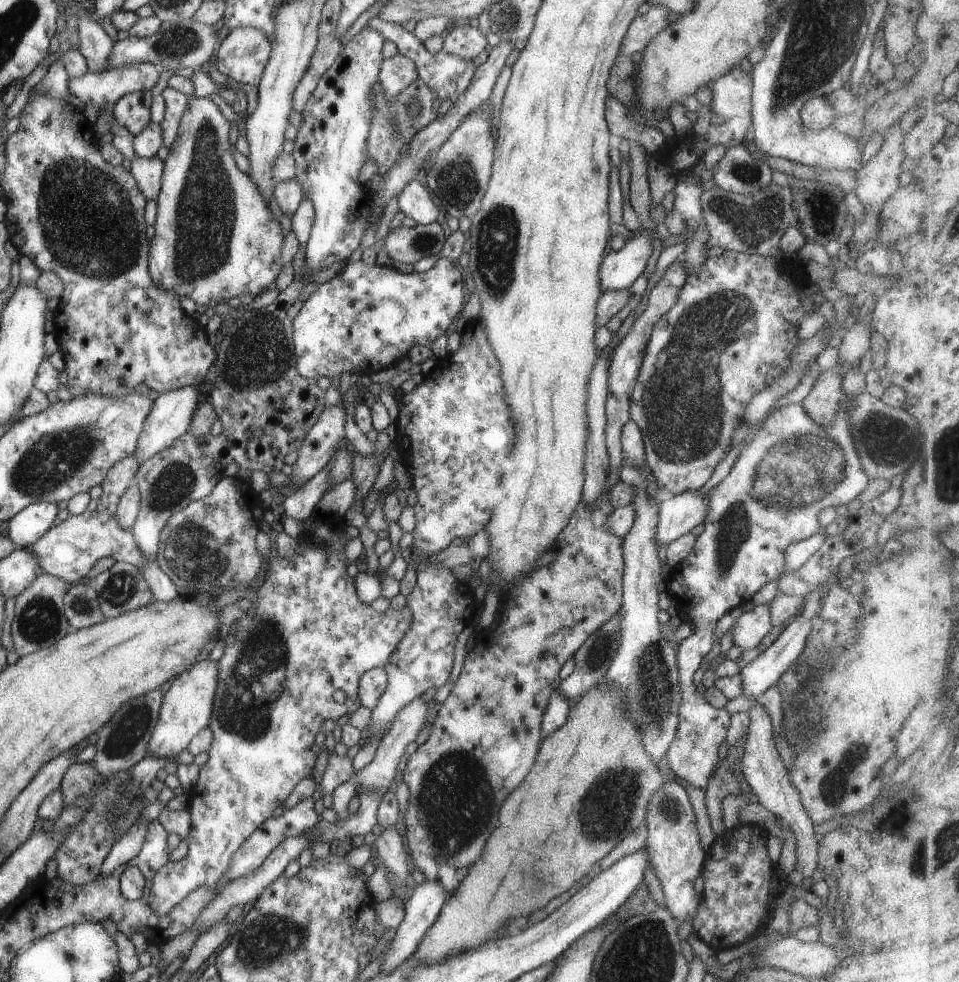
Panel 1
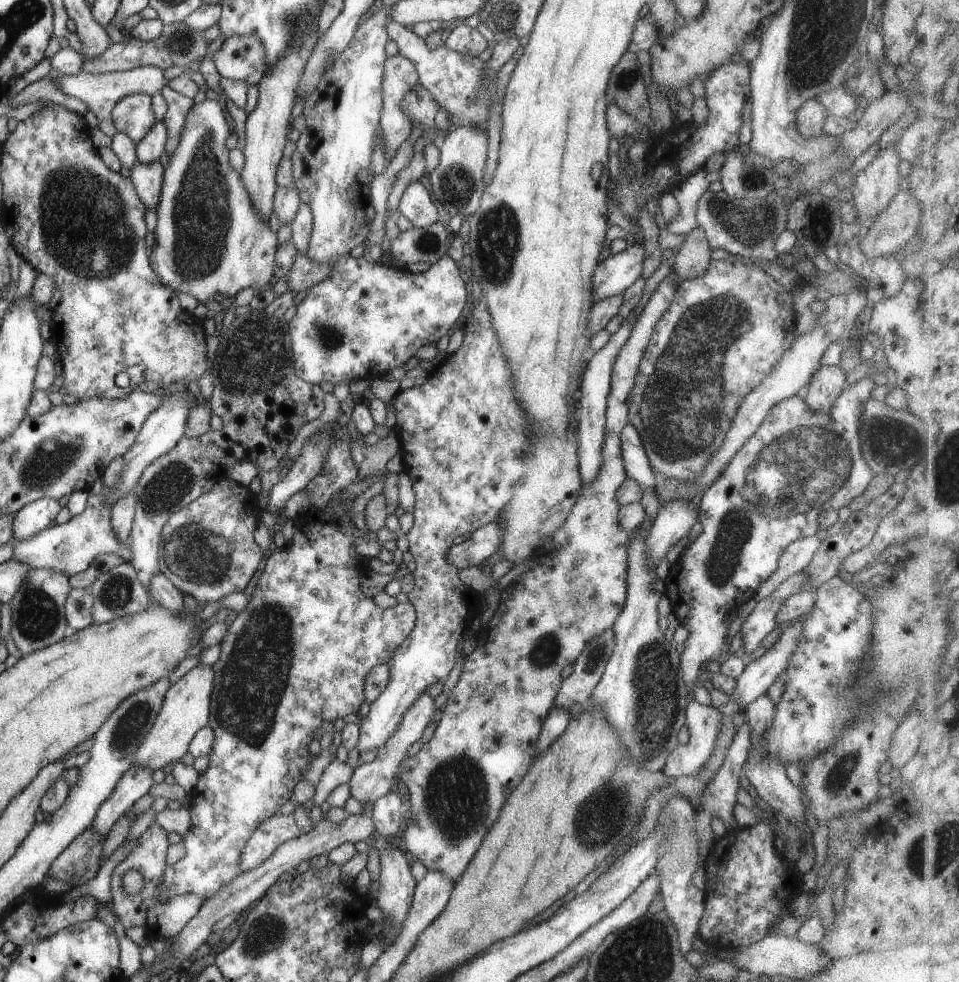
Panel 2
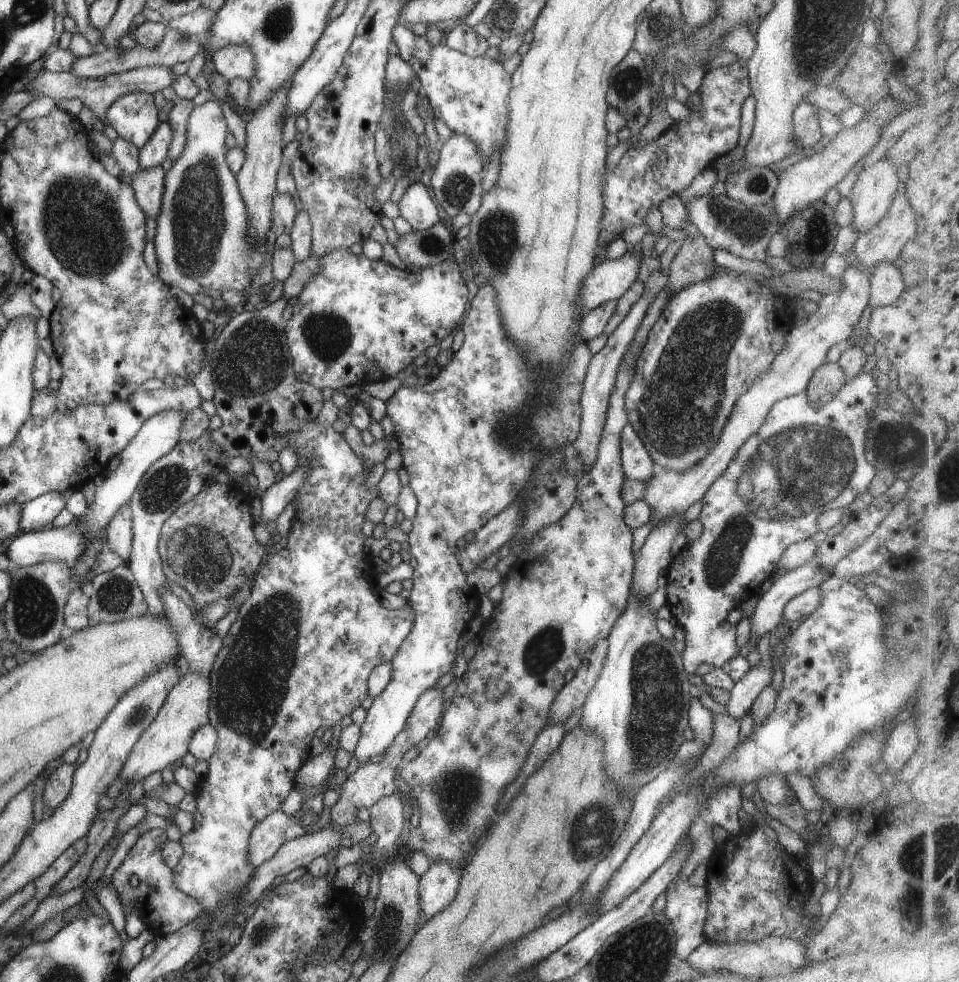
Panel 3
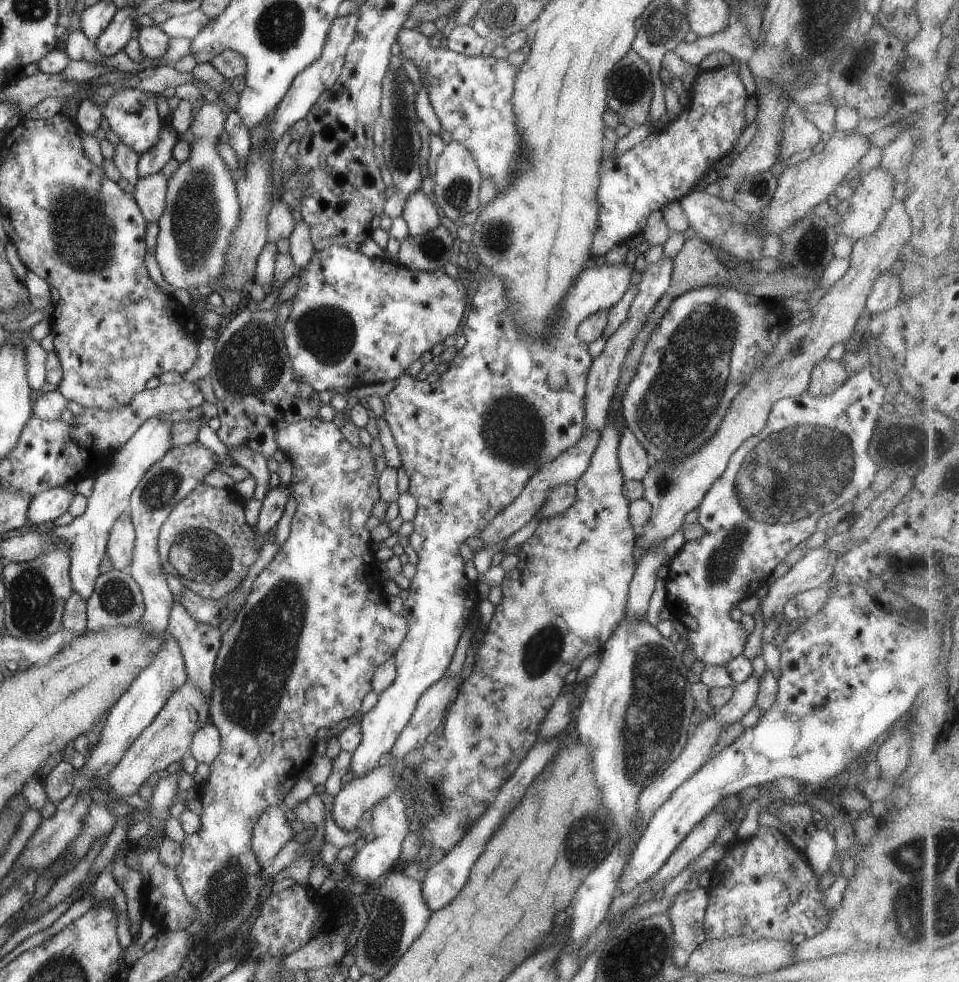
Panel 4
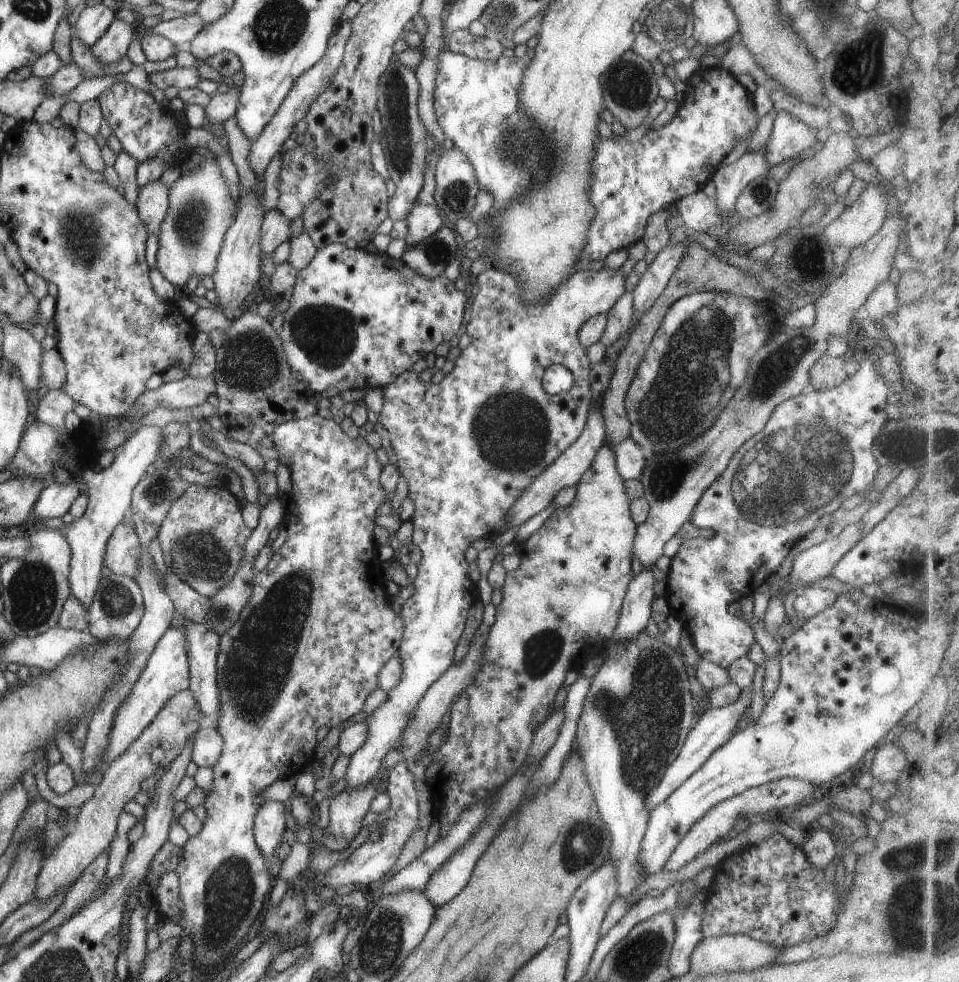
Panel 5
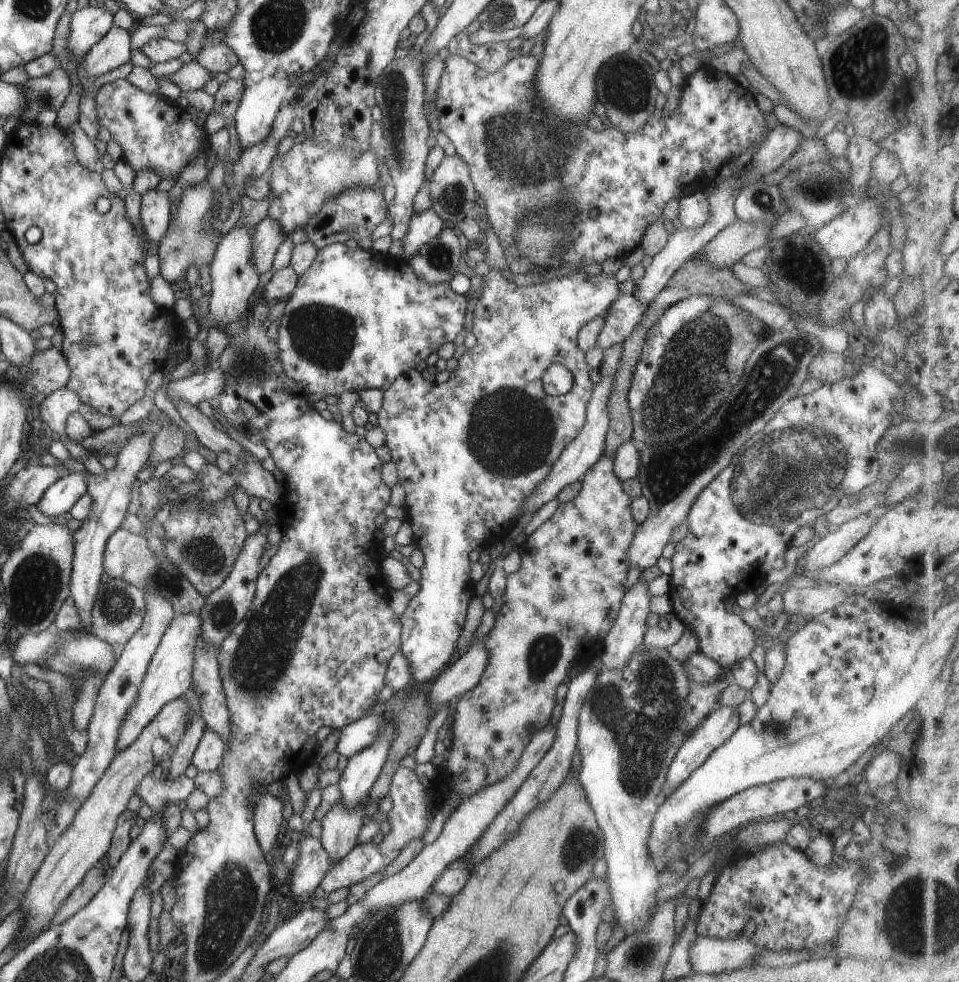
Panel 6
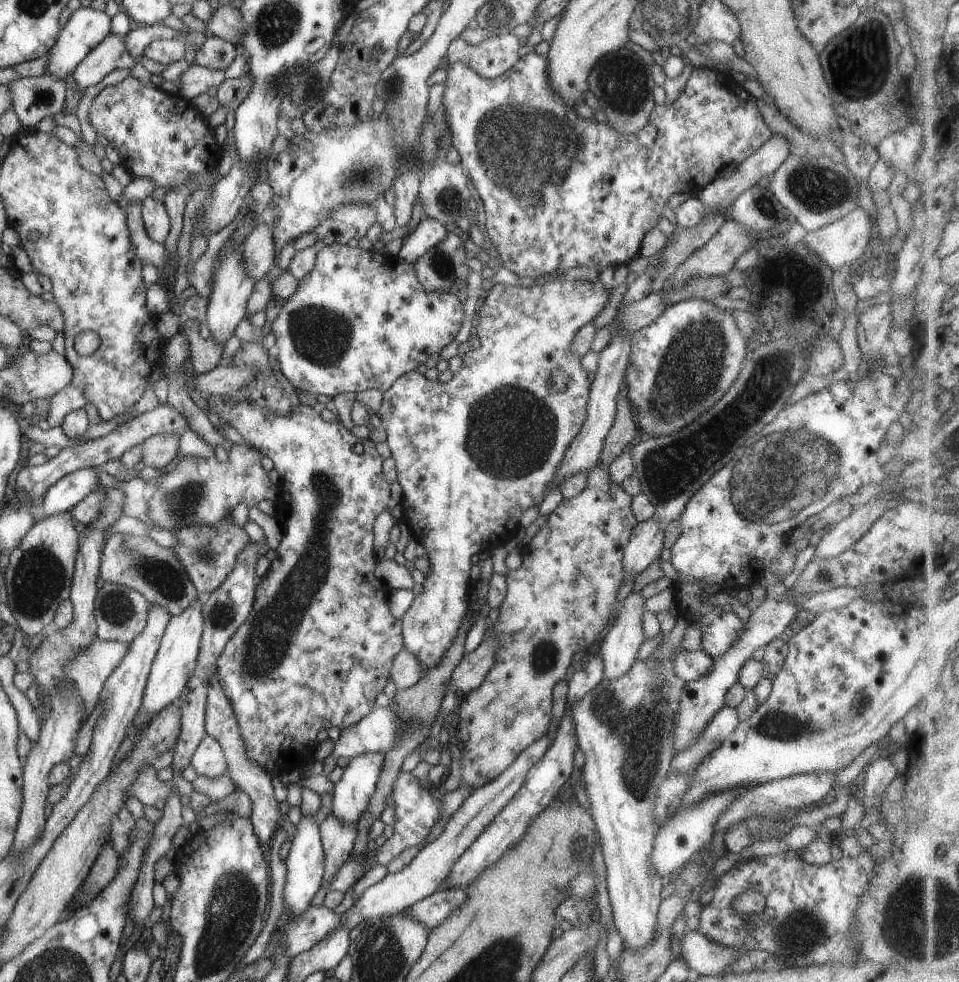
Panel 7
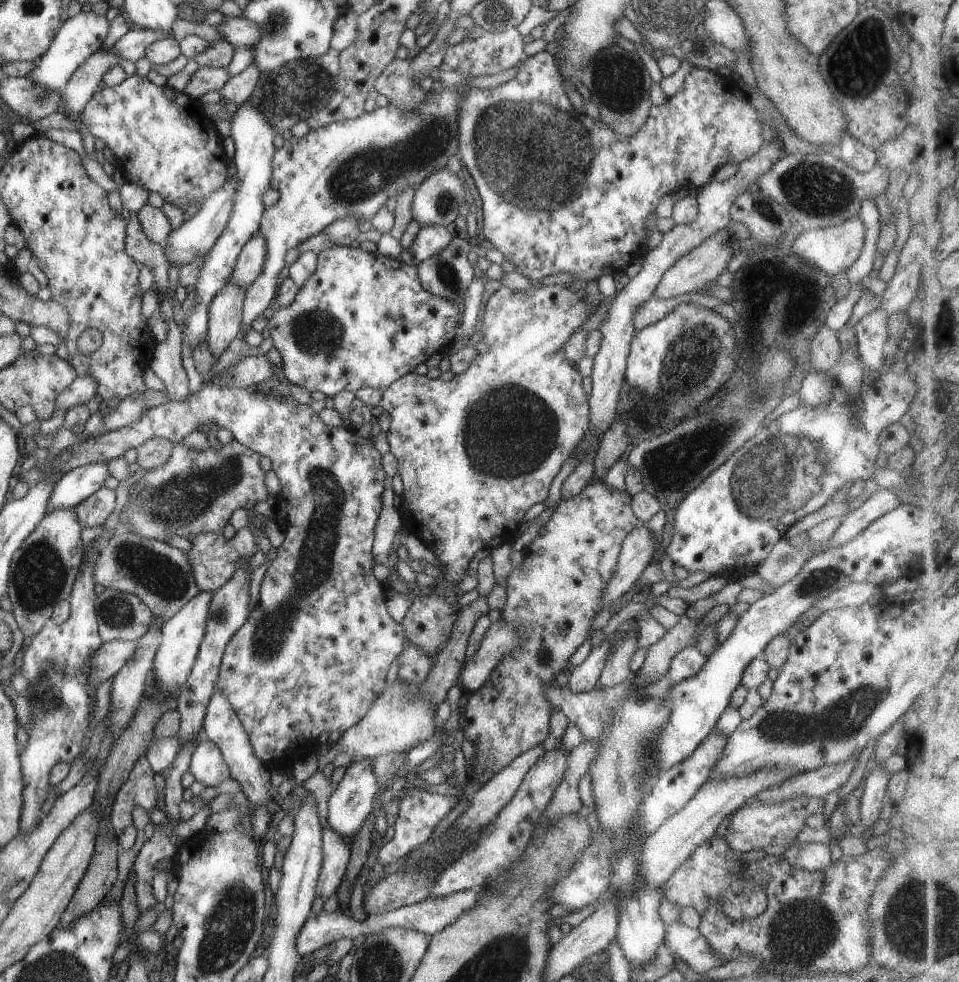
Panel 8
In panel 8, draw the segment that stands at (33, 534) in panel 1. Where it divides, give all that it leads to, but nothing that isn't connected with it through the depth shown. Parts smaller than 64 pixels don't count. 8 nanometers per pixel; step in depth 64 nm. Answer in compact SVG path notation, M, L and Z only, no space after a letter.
M92 463L76 467L62 475L54 485L47 502L48 512L75 507L104 486L109 476L106 463Z

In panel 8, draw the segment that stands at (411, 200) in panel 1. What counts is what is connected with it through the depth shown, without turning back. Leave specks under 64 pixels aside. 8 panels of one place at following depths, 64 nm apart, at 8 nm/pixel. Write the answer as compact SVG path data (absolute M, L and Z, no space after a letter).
M422 225L413 240L413 244L410 244L408 248L401 249L398 258L407 265L416 267L424 259L448 246L453 234L452 228L442 225Z

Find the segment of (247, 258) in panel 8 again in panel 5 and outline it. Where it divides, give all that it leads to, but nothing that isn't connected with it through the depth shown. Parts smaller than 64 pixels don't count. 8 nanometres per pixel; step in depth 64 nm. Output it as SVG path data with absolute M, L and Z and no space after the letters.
M271 209L266 212L261 224L261 257L273 253L282 241L290 239L290 223L282 212Z

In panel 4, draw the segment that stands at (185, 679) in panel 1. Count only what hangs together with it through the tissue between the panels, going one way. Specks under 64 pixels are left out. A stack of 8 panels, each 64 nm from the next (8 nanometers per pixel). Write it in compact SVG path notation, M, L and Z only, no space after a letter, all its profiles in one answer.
M186 679L185 683L168 697L156 718L142 731L107 776L106 780L114 795L128 796L138 792L140 785L151 774L164 770L172 762L180 761L189 752L195 731L210 722L209 702L203 690L199 689L194 681Z

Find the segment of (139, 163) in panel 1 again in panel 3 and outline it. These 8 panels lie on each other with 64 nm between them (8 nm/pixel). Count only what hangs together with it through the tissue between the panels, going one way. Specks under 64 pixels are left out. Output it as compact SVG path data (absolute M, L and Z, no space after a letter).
M162 165L150 170L138 170L132 176L131 188L134 189L136 200L147 217L156 217L160 212L165 183Z

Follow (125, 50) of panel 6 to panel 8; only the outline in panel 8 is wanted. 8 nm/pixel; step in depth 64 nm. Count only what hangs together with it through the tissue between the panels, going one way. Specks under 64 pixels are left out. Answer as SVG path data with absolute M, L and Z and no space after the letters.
M100 47L72 73L71 79L65 84L63 90L64 113L72 118L78 118L85 104L99 88L98 84L102 82L102 76L110 67L118 64L129 75L135 74L137 64L119 57L113 50L114 48L105 50Z

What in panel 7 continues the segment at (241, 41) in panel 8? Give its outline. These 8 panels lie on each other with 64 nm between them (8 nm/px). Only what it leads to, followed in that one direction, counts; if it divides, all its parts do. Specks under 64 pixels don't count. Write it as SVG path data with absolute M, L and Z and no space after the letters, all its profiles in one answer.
M230 3L220 4L206 24L209 35L220 37L232 44L239 41L245 33L245 24L240 9Z

